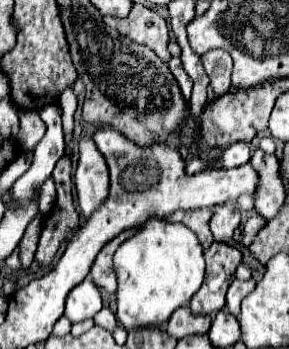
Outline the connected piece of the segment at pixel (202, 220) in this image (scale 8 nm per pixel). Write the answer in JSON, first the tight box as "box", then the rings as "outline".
{"box":[166,209,214,249],"outline":[[[188,209],[188,211],[172,213],[170,217],[166,217],[166,221],[188,225],[194,233],[198,233],[198,239],[200,239],[202,247],[208,249],[214,241],[212,233],[210,233],[210,227],[208,227],[210,217],[212,217],[212,209]]]}

